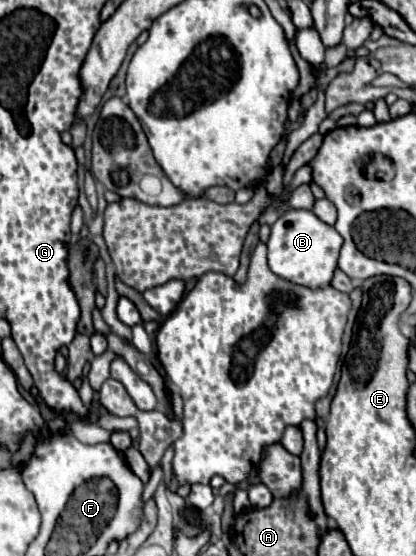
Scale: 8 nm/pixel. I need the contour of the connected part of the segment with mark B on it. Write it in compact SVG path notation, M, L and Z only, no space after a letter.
M288 209L274 225L268 239L268 265L270 269L298 285L306 287L326 287L336 269L338 251L342 247L342 237L334 227L322 223L312 211Z

